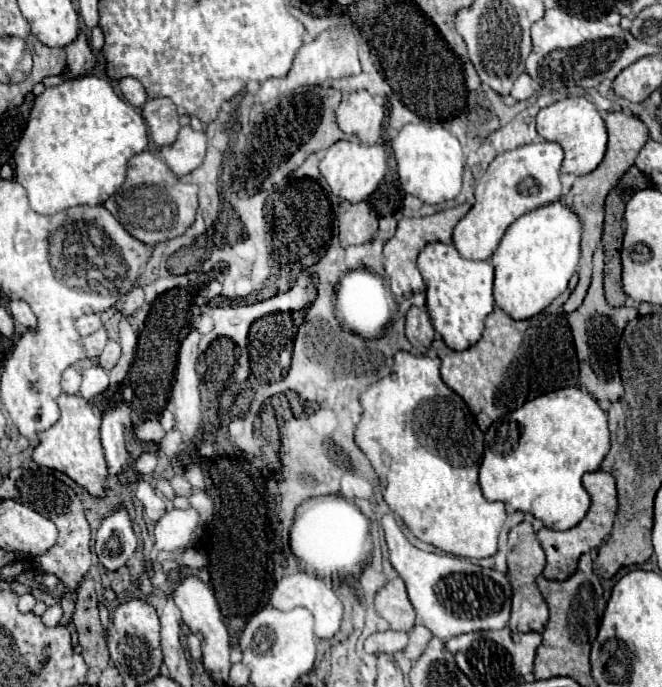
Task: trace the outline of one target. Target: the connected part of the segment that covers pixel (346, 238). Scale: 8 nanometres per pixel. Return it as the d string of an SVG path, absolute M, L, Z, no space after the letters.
M343 201L339 205L337 221L339 221L341 247L369 243L377 231L377 217L371 213L365 201L357 205Z

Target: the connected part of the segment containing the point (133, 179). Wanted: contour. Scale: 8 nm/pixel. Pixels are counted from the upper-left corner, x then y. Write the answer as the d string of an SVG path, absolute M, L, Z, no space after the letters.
M143 151L129 159L127 179L117 193L105 201L105 209L109 209L133 237L155 247L157 243L183 235L185 229L193 225L197 213L197 191L197 185L181 183L157 153Z

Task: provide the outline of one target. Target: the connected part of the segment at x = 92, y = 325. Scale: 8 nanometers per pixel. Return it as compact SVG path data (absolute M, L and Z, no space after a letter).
M85 315L83 319L77 321L77 329L83 331L83 333L93 333L95 329L99 329L103 325L101 317L99 315Z

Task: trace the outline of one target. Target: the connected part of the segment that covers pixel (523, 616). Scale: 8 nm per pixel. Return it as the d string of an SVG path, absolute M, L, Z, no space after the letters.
M529 521L519 523L509 531L509 553L507 553L507 565L509 565L509 581L513 587L513 609L511 609L511 629L517 631L543 631L549 621L549 607L545 605L545 599L541 591L537 589L535 577L543 573L545 567L545 553L537 541L537 535Z

